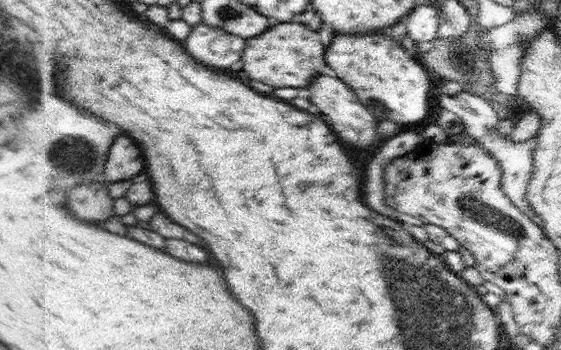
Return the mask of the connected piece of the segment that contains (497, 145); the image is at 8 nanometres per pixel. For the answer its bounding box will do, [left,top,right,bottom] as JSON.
[441,92,541,225]

